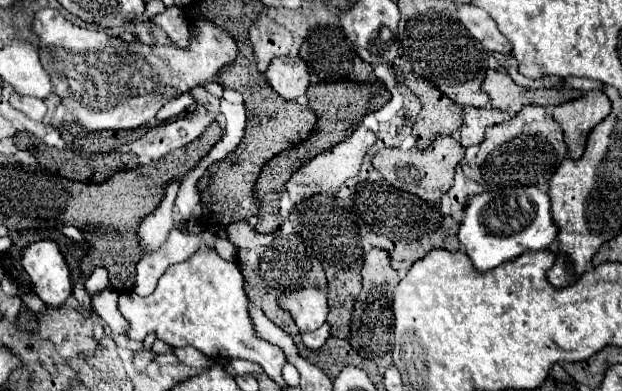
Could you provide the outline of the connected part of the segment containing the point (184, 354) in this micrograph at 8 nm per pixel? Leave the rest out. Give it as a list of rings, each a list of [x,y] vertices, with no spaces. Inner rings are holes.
[[[175,347],[175,355],[179,357],[181,363],[189,365],[189,367],[197,367],[197,369],[205,369],[207,365],[211,365],[211,359],[201,353],[195,347]]]

